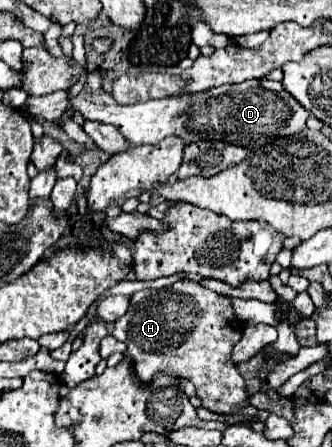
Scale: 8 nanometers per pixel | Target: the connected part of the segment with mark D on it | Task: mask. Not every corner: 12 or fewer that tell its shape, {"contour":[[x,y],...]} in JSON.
{"contour":[[90,72],[74,100],[30,96],[56,122],[68,108],[132,146],[178,136],[256,150],[306,128],[280,82],[224,84],[118,106]]}

